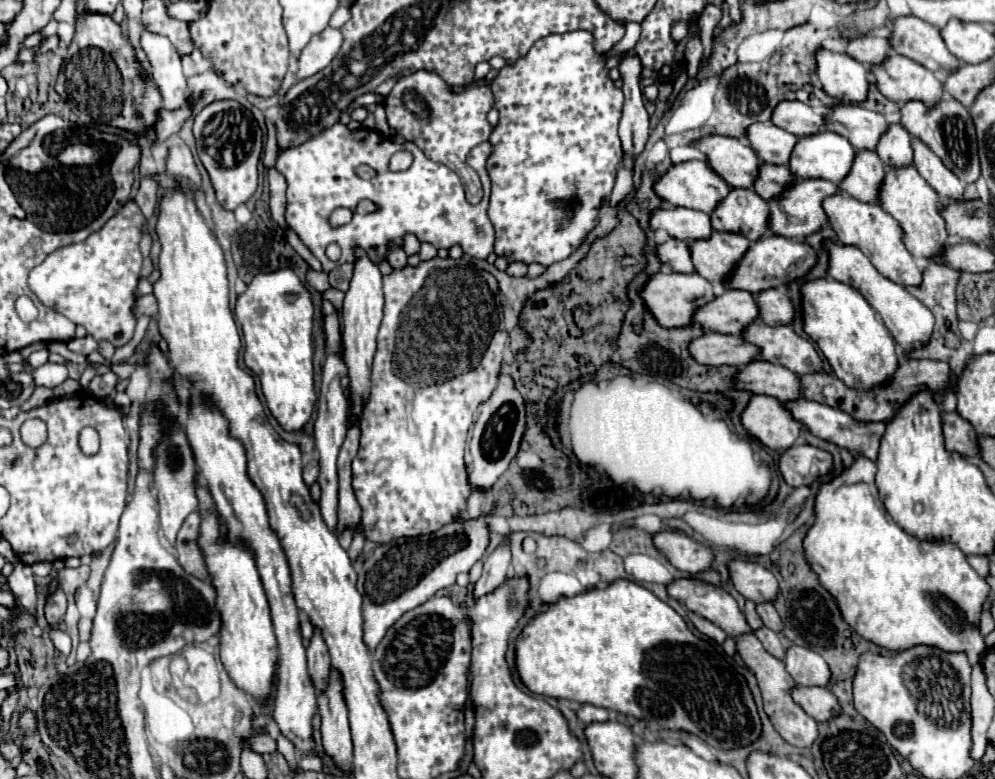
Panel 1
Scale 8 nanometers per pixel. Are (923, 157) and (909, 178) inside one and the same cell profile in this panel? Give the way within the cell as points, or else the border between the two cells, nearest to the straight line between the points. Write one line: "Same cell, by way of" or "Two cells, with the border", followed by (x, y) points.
Two cells, with the border (913, 164), (918, 173), (940, 197)

